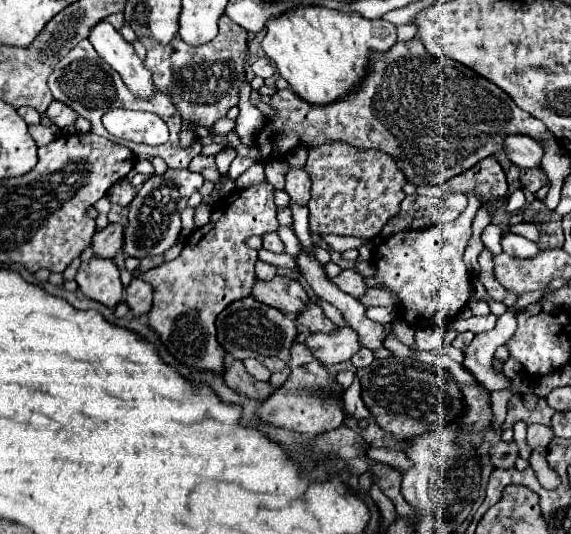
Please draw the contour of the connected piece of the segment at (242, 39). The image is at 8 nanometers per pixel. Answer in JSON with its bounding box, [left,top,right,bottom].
[139,16,249,128]

